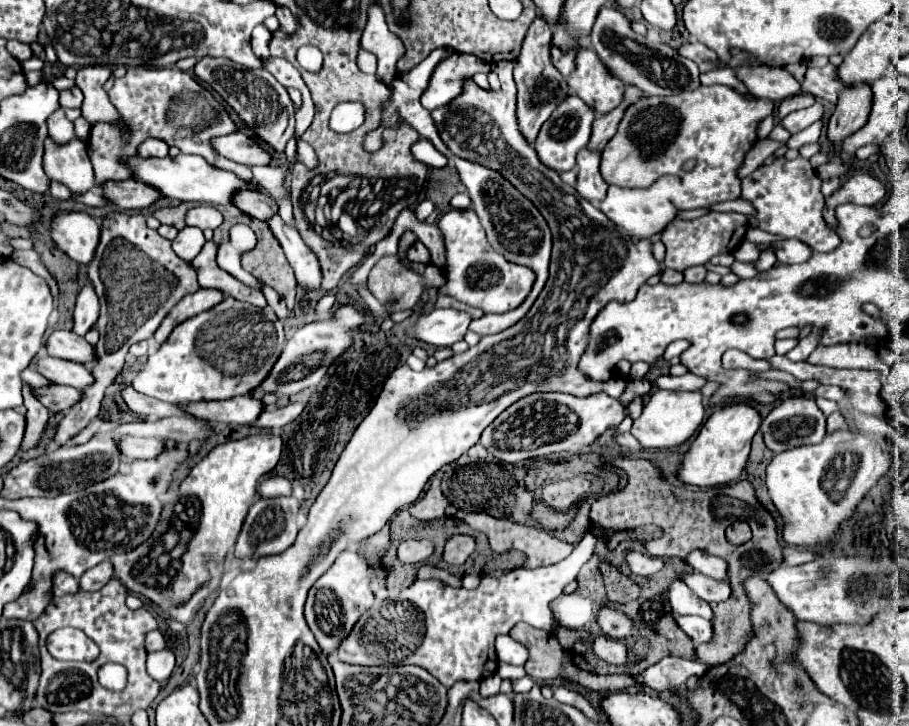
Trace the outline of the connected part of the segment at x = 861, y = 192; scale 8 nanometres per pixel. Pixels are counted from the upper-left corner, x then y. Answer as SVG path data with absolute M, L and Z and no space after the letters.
M854 175L850 177L830 199L826 199L823 210L823 218L825 222L836 231L837 221L834 218L834 210L844 203L860 203L860 205L868 205L868 207L876 207L878 203L886 201L886 187L870 175Z

